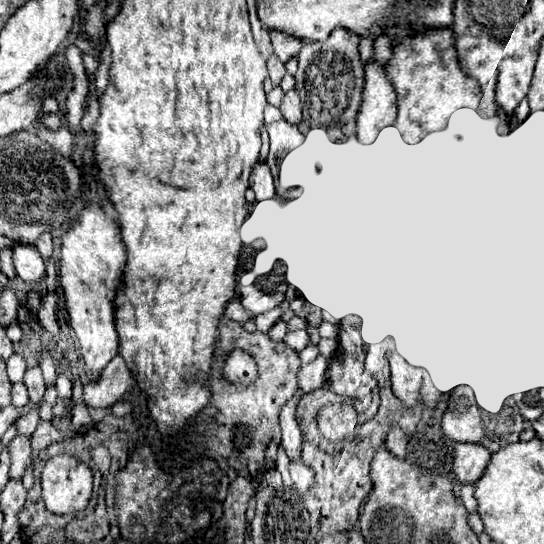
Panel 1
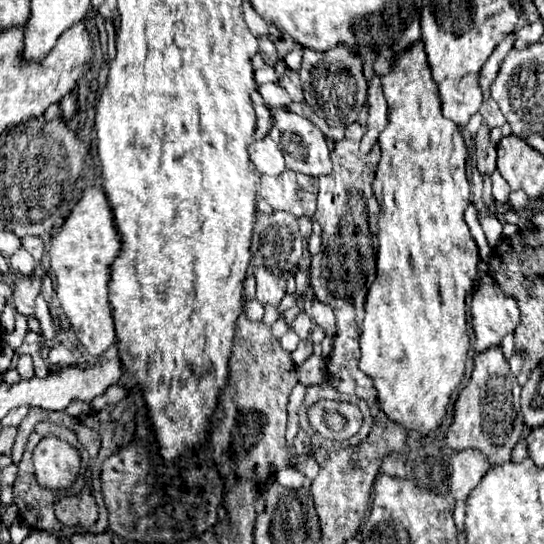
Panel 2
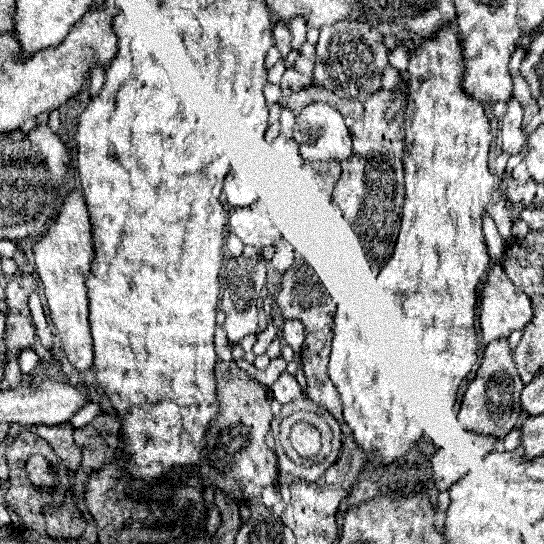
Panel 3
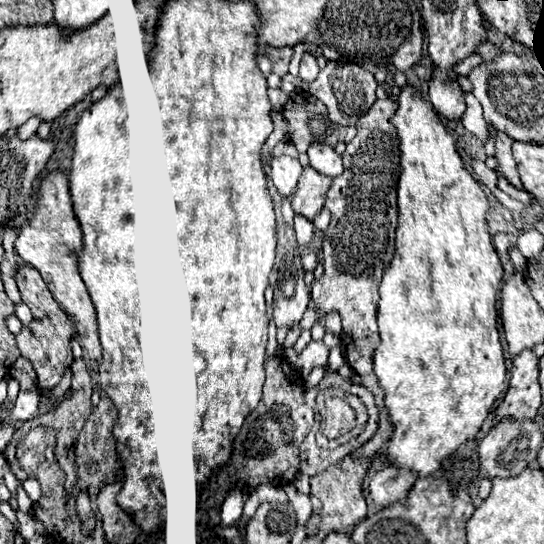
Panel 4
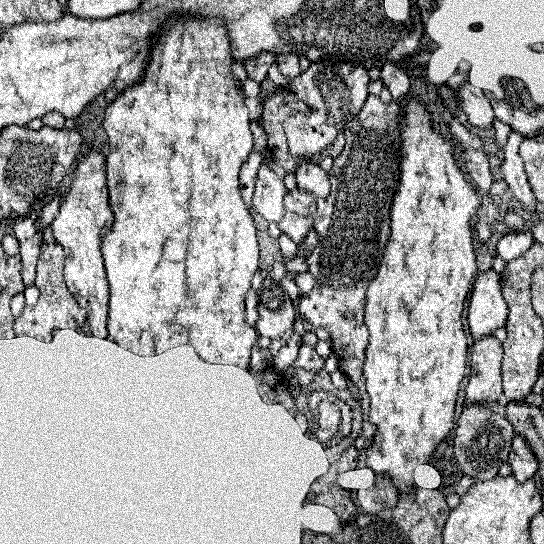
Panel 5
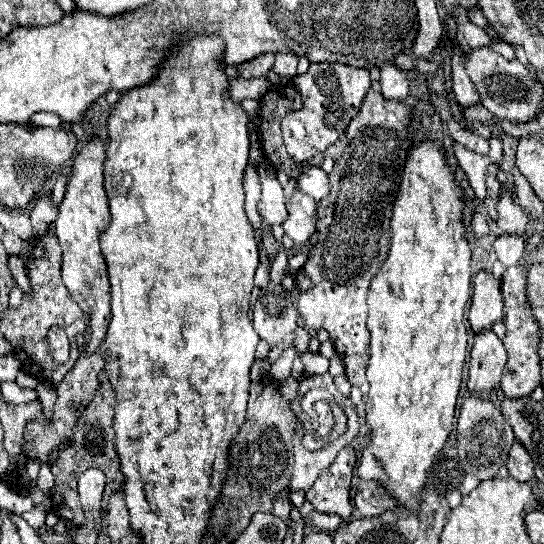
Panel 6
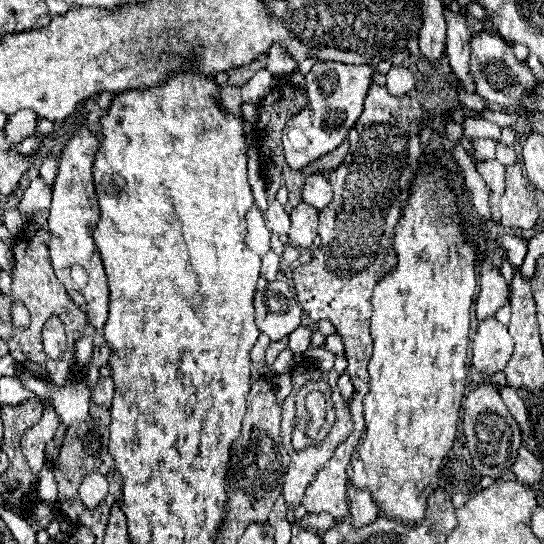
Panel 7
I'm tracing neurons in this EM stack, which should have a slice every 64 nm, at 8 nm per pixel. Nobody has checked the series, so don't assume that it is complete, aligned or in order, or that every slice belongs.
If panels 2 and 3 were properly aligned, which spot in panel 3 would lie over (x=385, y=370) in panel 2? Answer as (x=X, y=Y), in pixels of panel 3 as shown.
(x=353, y=379)

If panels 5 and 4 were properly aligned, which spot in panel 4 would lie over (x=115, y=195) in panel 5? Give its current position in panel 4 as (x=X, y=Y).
(x=78, y=209)

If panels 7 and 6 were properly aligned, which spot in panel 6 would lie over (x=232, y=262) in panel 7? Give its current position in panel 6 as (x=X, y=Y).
(x=230, y=264)

